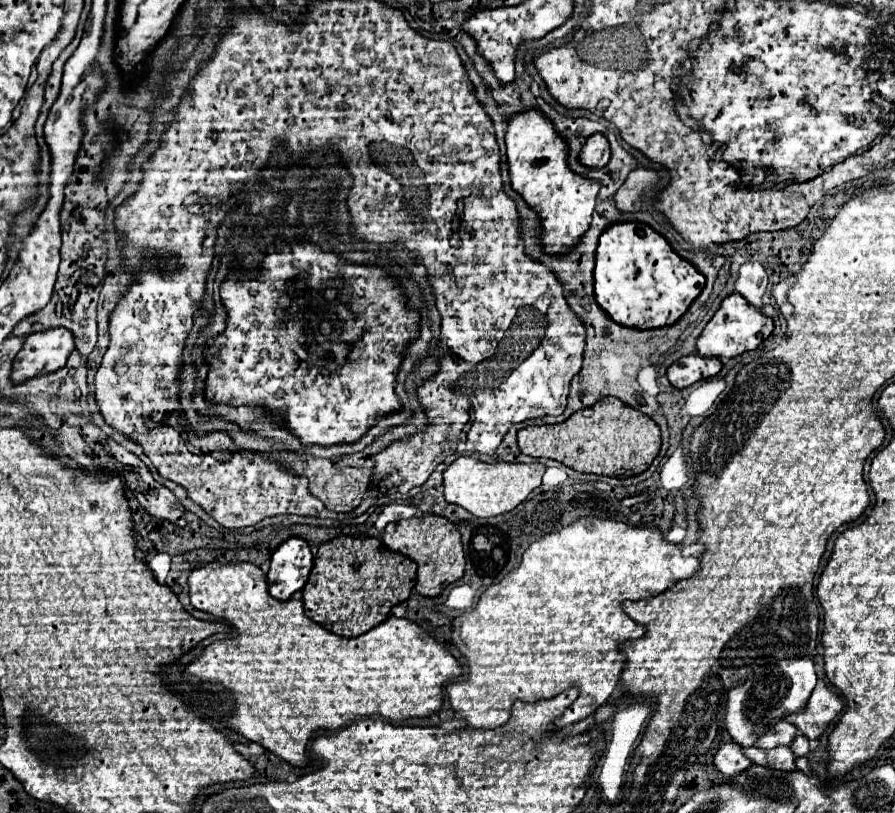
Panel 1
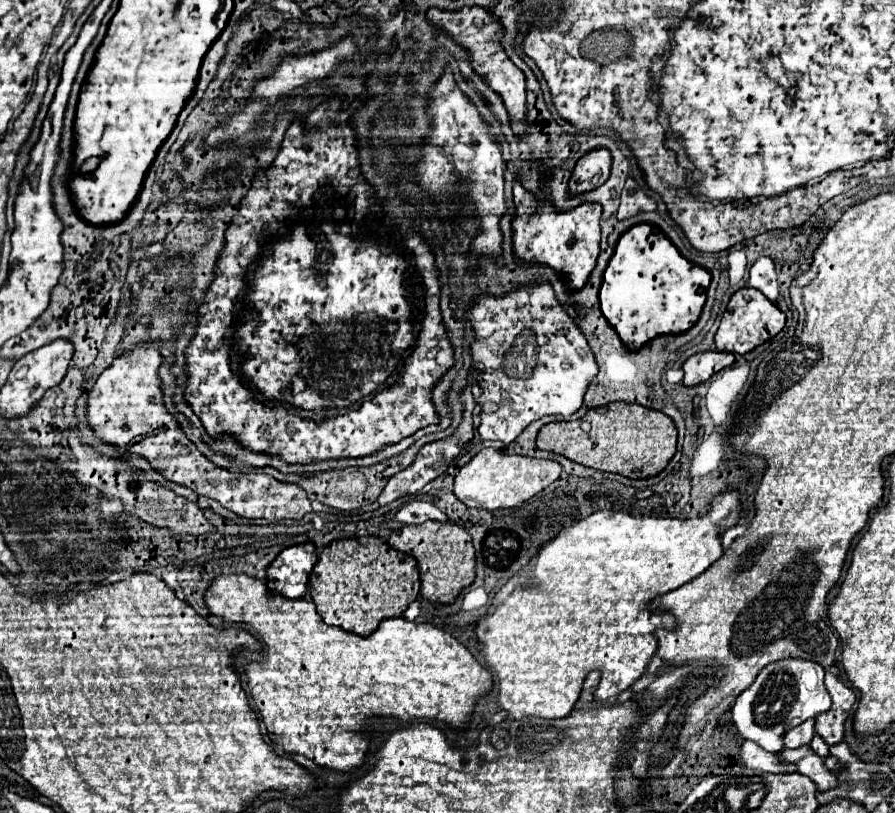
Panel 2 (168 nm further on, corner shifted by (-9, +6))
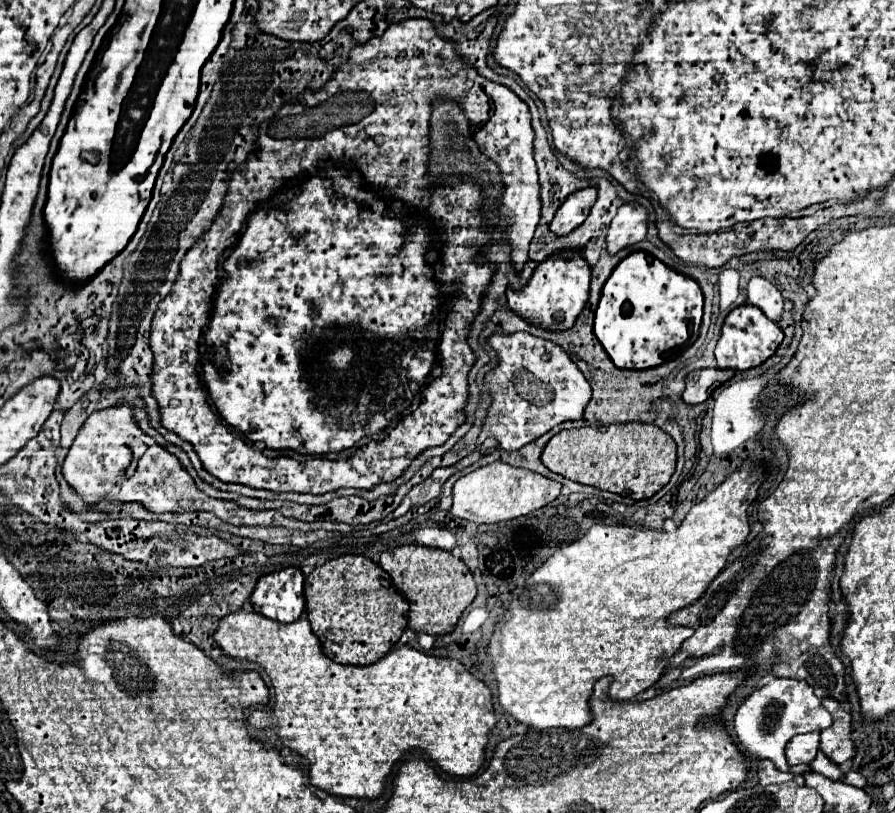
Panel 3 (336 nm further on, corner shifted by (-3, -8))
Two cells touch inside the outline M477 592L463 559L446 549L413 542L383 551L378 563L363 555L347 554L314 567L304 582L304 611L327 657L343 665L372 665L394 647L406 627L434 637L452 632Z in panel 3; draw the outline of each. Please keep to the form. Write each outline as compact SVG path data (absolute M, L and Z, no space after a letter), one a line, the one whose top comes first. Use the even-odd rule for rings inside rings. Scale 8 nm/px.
M412 544L401 545L400 547L389 548L380 555L378 565L383 570L387 570L400 593L409 601L408 627L412 631L426 633L434 637L452 632L455 625L458 624L461 613L466 607L470 606L477 595L476 583L473 575L465 565L463 559L453 555L446 549L438 549L427 545Z
M342 555L314 567L304 582L305 612L325 655L343 665L372 665L392 649L408 627L409 601L399 592L387 570L363 555Z

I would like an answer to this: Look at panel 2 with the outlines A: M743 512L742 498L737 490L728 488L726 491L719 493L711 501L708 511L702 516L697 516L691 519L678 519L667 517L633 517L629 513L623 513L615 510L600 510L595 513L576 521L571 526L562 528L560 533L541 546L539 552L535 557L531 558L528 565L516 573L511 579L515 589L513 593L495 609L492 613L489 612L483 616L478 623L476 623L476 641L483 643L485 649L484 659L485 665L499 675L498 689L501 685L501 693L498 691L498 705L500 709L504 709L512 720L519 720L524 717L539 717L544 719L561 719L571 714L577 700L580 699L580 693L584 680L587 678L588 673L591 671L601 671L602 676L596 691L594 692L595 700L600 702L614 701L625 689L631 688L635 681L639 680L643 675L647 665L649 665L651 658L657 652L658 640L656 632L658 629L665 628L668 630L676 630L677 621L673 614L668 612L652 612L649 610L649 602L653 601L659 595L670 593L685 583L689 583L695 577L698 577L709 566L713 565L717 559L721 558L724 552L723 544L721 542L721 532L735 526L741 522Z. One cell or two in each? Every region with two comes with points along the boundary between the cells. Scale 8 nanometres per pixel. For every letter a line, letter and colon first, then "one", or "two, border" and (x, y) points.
A: one

